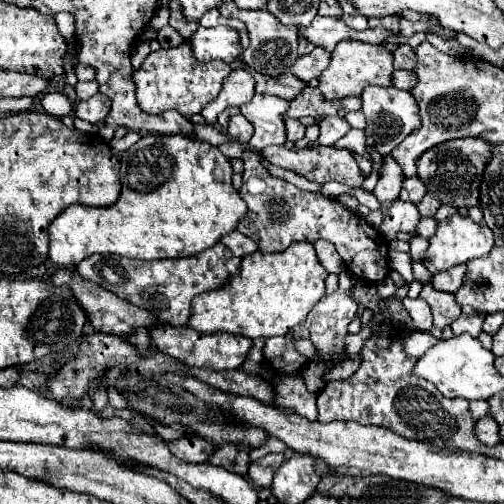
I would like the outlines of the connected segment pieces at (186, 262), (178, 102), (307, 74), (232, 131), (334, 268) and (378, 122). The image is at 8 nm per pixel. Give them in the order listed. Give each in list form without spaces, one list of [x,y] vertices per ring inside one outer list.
[[[217,242],[201,254],[177,260],[145,262],[113,254],[93,254],[77,266],[77,272],[85,280],[99,284],[101,288],[117,294],[127,302],[133,302],[137,308],[147,310],[151,316],[157,318],[157,322],[169,326],[185,326],[191,316],[191,300],[201,292],[217,290],[217,286],[221,288],[231,276],[239,272],[239,262],[241,258],[233,256],[225,244]]]
[[[183,42],[175,48],[161,48],[151,52],[139,70],[133,72],[133,82],[137,86],[137,100],[143,112],[163,114],[165,110],[177,110],[185,118],[199,114],[205,104],[209,104],[221,90],[221,82],[229,76],[231,66],[221,60],[201,62],[193,56],[191,46]]]
[[[315,48],[311,54],[307,56],[301,56],[297,66],[293,66],[293,74],[305,82],[313,80],[313,78],[319,78],[319,74],[329,66],[329,60],[331,56],[325,52],[325,48]]]
[[[235,114],[235,116],[231,116],[231,120],[229,120],[227,134],[229,134],[229,138],[233,138],[233,140],[247,142],[247,140],[251,138],[251,134],[253,134],[253,126],[251,126],[251,122],[249,122],[243,114]]]
[[[317,240],[313,242],[315,250],[317,250],[317,256],[319,256],[319,262],[323,264],[323,268],[327,272],[333,272],[333,274],[341,274],[345,270],[345,264],[341,260],[341,256],[337,254],[335,246],[331,242],[325,242],[325,240]]]
[[[367,86],[361,94],[363,98],[363,108],[361,112],[365,114],[367,126],[365,126],[365,136],[367,136],[367,146],[373,146],[375,152],[381,156],[387,156],[397,148],[411,132],[419,130],[421,120],[417,114],[417,102],[407,90],[399,90],[395,86]]]

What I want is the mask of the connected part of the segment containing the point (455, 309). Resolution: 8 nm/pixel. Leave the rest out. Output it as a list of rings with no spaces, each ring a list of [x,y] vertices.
[[[425,284],[423,290],[421,290],[421,298],[431,306],[435,326],[441,328],[441,330],[445,326],[449,326],[453,320],[457,320],[459,314],[461,314],[461,306],[455,302],[455,294],[437,292],[429,284]]]

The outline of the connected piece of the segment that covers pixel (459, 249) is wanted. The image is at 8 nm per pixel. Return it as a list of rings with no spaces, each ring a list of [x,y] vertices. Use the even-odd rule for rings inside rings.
[[[455,212],[453,216],[437,224],[435,234],[429,238],[429,248],[427,248],[423,264],[427,266],[431,274],[437,274],[439,270],[447,270],[449,266],[457,266],[461,262],[481,258],[489,254],[491,248],[493,248],[493,232],[485,224],[477,224],[469,216],[461,216],[459,212]]]

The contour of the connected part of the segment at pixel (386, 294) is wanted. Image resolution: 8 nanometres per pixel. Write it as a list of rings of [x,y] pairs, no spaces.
[[[389,276],[377,284],[377,294],[381,298],[391,298],[395,294],[395,290],[397,290],[397,286],[395,286],[395,282]]]

